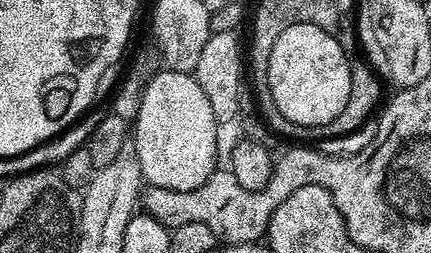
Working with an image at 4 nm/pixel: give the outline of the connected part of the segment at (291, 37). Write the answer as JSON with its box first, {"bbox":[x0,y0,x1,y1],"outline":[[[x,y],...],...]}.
{"bbox":[268,24,350,126],"outline":[[[313,24],[291,25],[270,52],[268,80],[278,111],[299,126],[330,124],[350,100],[350,56],[335,33]]]}

